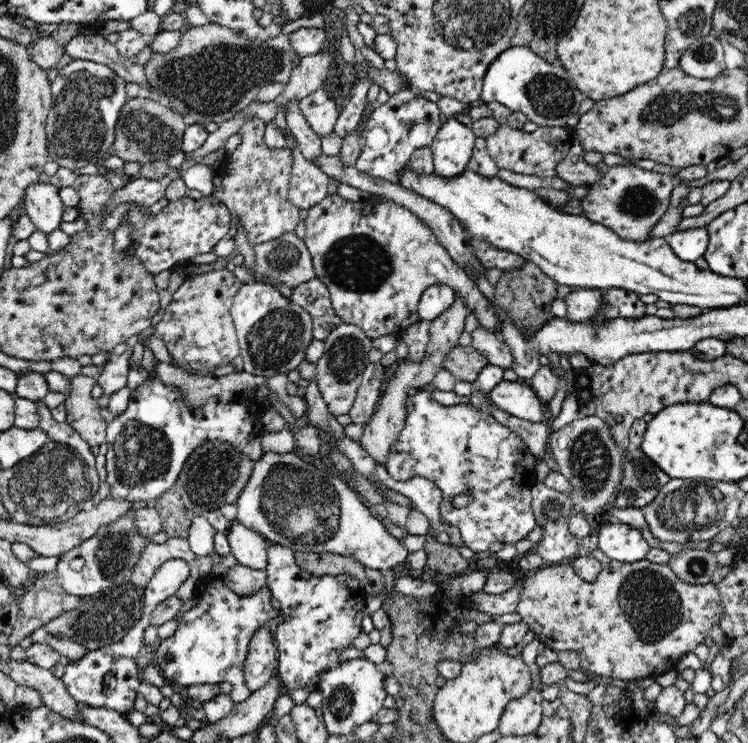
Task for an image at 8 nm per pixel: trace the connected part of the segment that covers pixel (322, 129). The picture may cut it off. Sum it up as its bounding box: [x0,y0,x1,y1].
[300,79,340,139]

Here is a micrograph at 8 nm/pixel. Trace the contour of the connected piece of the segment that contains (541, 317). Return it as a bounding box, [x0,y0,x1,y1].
[495,261,576,333]

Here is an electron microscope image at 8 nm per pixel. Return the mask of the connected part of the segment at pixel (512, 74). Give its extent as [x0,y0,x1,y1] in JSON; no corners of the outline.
[480,44,585,127]

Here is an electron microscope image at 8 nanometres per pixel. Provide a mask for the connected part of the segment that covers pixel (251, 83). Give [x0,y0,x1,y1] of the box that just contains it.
[145,21,298,124]

